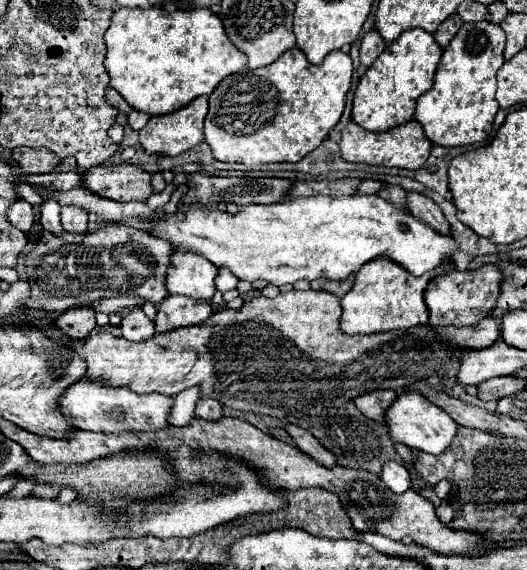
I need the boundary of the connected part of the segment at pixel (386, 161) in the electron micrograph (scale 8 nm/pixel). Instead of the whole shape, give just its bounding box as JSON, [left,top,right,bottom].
[339,119,431,169]

